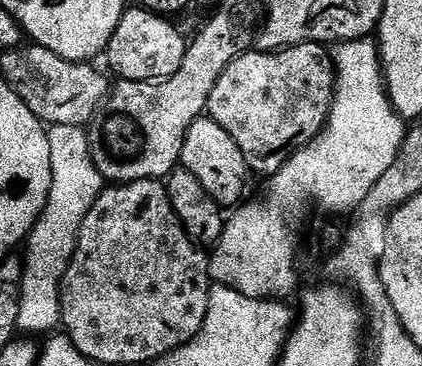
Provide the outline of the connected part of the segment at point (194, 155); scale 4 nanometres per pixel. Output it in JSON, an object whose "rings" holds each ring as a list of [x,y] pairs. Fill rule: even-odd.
{"rings":[[[207,114],[191,122],[191,130],[187,130],[187,138],[183,142],[180,167],[195,174],[199,186],[203,186],[203,190],[207,190],[209,197],[222,209],[229,210],[242,203],[245,179],[251,176],[243,150],[239,150],[239,146],[235,146],[235,138],[231,138],[231,134],[227,134],[227,130]]]}

